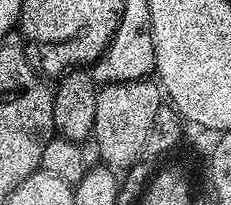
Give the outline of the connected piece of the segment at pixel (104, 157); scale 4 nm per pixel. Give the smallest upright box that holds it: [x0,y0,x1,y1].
[94,78,165,173]

